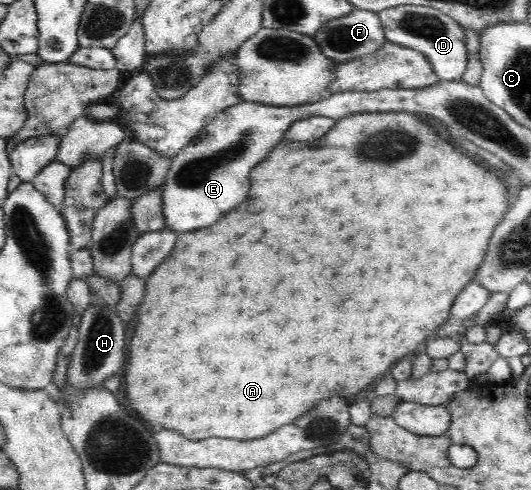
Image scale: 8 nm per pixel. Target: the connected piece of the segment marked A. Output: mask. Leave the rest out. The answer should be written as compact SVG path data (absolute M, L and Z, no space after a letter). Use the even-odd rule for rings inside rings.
M390 111L390 112L359 112L352 113L336 120L336 124L327 132L325 137L311 140L307 145L305 142L295 140L281 140L263 163L255 166L255 171L251 172L251 193L247 197L247 201L243 201L239 207L235 207L233 211L229 211L227 215L223 215L219 219L219 223L215 223L213 227L207 227L203 231L191 231L191 235L179 234L177 237L177 245L175 251L169 255L169 259L163 263L163 267L159 267L159 271L155 271L155 275L151 275L147 279L147 293L145 299L139 307L139 313L147 313L147 315L139 315L139 323L136 324L135 334L131 339L129 353L129 367L127 367L127 377L125 377L125 385L127 385L127 395L129 395L129 403L131 407L135 407L145 419L149 419L149 423L159 423L167 429L177 429L189 439L203 439L203 437L222 436L227 439L259 439L263 435L276 431L283 424L289 423L297 419L301 413L309 411L319 399L323 397L331 397L331 395L349 395L349 393L365 393L365 388L371 385L377 377L382 377L389 372L392 367L403 357L412 357L418 352L425 342L433 338L434 331L437 331L441 325L451 319L451 307L455 303L455 299L459 297L459 293L473 281L473 277L477 275L477 271L481 269L483 261L487 257L489 251L489 243L495 229L504 221L505 215L509 213L512 200L514 197L507 187L507 183L503 179L499 179L499 175L495 175L491 169L485 169L485 165L477 163L473 157L465 155L463 151L459 151L457 147L453 147L449 141L445 141L431 125L427 119L419 117L419 113L410 111Z

